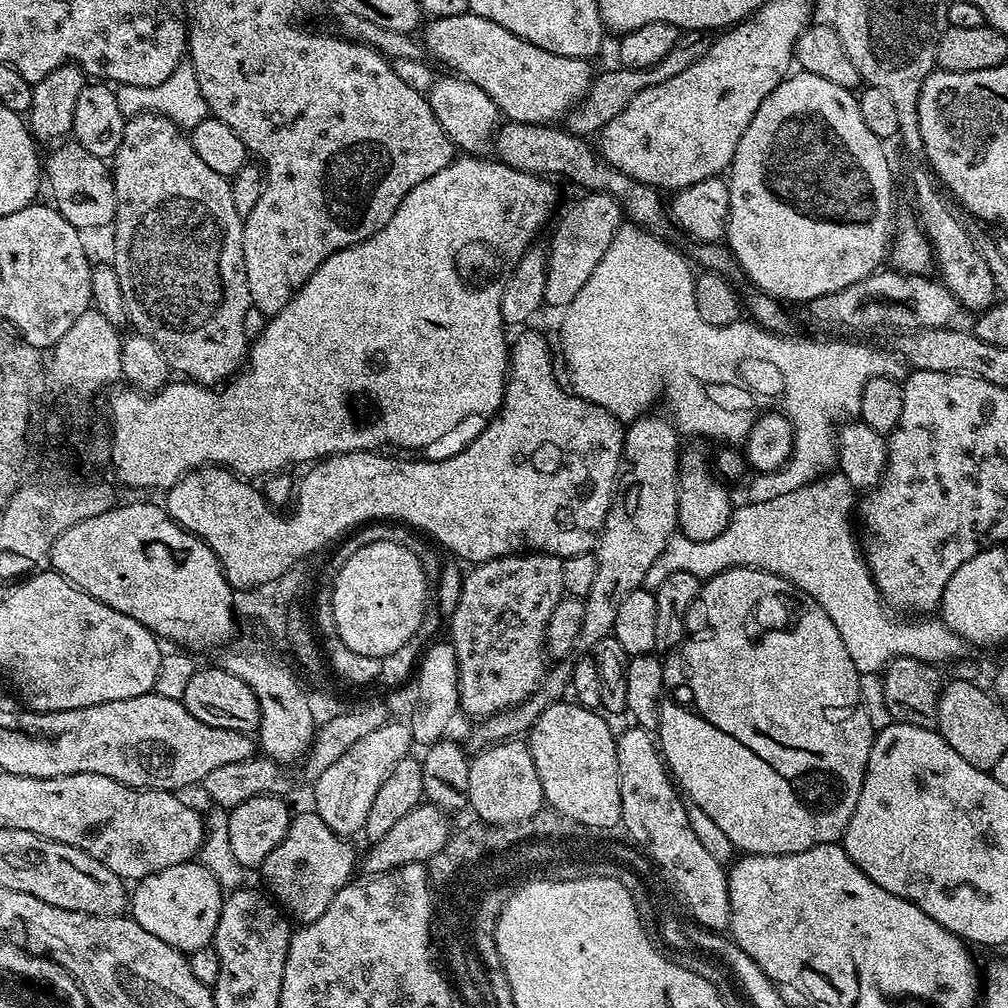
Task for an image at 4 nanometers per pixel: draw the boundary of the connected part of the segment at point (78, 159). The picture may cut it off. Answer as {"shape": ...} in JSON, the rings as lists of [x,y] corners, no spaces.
{"shape":[[[61,142],[46,156],[46,184],[52,187],[54,206],[74,227],[104,228],[116,219],[116,187],[111,167],[75,142]]]}

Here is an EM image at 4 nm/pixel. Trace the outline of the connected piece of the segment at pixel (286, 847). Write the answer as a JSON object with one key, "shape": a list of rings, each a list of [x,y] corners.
{"shape":[[[308,810],[308,812],[302,812],[297,817],[296,815],[289,821],[288,823],[288,830],[285,834],[282,842],[278,844],[266,856],[263,860],[261,867],[260,867],[260,874],[262,874],[267,886],[270,888],[269,893],[275,898],[275,901],[279,903],[279,905],[289,914],[291,919],[295,918],[298,920],[297,923],[301,925],[309,924],[312,921],[317,921],[318,918],[322,916],[326,912],[326,907],[330,906],[330,902],[333,901],[334,894],[338,892],[338,890],[345,887],[347,883],[351,881],[351,876],[354,868],[356,870],[356,865],[358,862],[358,856],[355,856],[353,848],[349,845],[350,842],[345,837],[340,837],[337,835],[333,830],[326,826],[324,820],[320,818],[320,816],[314,810]]]}

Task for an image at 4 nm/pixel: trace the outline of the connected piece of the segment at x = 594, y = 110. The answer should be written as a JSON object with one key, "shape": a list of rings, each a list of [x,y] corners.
{"shape":[[[685,31],[678,38],[678,42],[674,42],[674,50],[670,50],[670,54],[666,54],[666,58],[662,58],[662,62],[654,62],[652,68],[616,66],[613,72],[604,72],[601,76],[599,73],[593,79],[591,87],[588,88],[588,95],[568,113],[566,117],[568,131],[575,136],[585,138],[591,137],[591,132],[592,135],[599,133],[600,129],[606,126],[606,122],[610,122],[610,118],[622,114],[622,110],[626,110],[626,106],[630,106],[630,102],[634,102],[634,98],[638,98],[638,94],[642,94],[642,90],[666,82],[666,78],[674,78],[674,74],[682,74],[682,70],[686,70],[686,66],[694,66],[694,62],[698,62],[698,58],[702,58],[706,54],[706,50],[710,50],[713,39],[711,31]]]}

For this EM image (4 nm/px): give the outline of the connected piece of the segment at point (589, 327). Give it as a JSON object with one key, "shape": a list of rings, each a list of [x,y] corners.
{"shape":[[[621,223],[620,229],[614,234],[614,242],[610,242],[606,254],[602,254],[602,262],[598,262],[598,266],[594,266],[594,274],[590,274],[586,286],[582,286],[582,290],[578,290],[578,295],[574,297],[574,302],[570,302],[567,308],[563,309],[564,321],[560,324],[560,348],[564,351],[565,362],[568,363],[569,381],[567,380],[567,383],[570,385],[571,391],[575,395],[581,396],[583,400],[589,400],[602,406],[621,422],[631,422],[638,419],[645,410],[651,409],[648,407],[664,392],[668,397],[669,406],[672,407],[671,419],[681,433],[689,432],[692,436],[717,436],[718,439],[724,440],[720,442],[747,441],[752,427],[765,410],[783,412],[788,421],[792,423],[792,457],[783,468],[767,477],[767,495],[781,496],[790,490],[798,490],[804,484],[812,484],[818,479],[827,477],[836,464],[838,425],[849,418],[859,417],[862,390],[866,390],[866,382],[870,382],[870,378],[878,378],[879,376],[903,381],[906,376],[904,361],[895,351],[883,352],[880,348],[867,348],[864,344],[847,344],[844,341],[847,339],[844,338],[836,338],[840,340],[828,340],[832,338],[804,340],[799,344],[796,340],[790,340],[786,334],[770,332],[767,328],[761,328],[759,324],[749,322],[744,318],[737,320],[735,324],[730,326],[710,326],[710,322],[702,322],[702,314],[698,314],[698,306],[694,306],[694,282],[696,281],[694,272],[688,269],[688,264],[684,261],[682,253],[675,252],[670,245],[663,244],[660,239],[659,235],[645,232],[636,224]]]}

